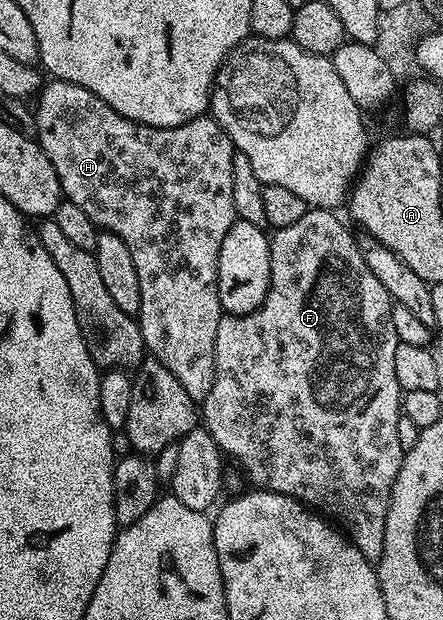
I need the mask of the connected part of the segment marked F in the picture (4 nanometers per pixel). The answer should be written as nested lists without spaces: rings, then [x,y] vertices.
[[[309,207],[308,212],[302,214],[302,218],[298,218],[298,222],[294,222],[290,226],[282,226],[271,233],[268,242],[270,246],[270,286],[268,287],[268,293],[262,302],[262,306],[245,316],[221,315],[220,321],[218,322],[218,338],[214,342],[214,386],[210,386],[210,394],[206,394],[206,398],[202,401],[202,424],[214,438],[214,442],[220,448],[221,453],[228,458],[233,456],[240,463],[241,470],[248,475],[248,480],[252,483],[249,485],[255,486],[257,489],[265,492],[277,492],[283,496],[289,496],[290,498],[299,500],[301,504],[315,510],[319,515],[327,518],[329,521],[335,522],[342,529],[344,535],[355,544],[359,552],[375,566],[380,563],[380,559],[382,558],[382,542],[386,538],[386,514],[390,506],[390,494],[392,493],[394,482],[398,478],[398,470],[402,466],[406,451],[402,446],[402,442],[398,442],[398,418],[402,415],[402,393],[398,386],[398,378],[394,375],[394,350],[398,343],[396,331],[394,330],[394,322],[392,321],[392,306],[394,301],[386,290],[386,286],[382,286],[382,282],[378,282],[378,278],[374,278],[374,273],[370,271],[370,266],[366,266],[366,258],[362,258],[357,237],[355,235],[352,237],[351,230],[336,215],[337,213],[335,211],[326,208]]]

